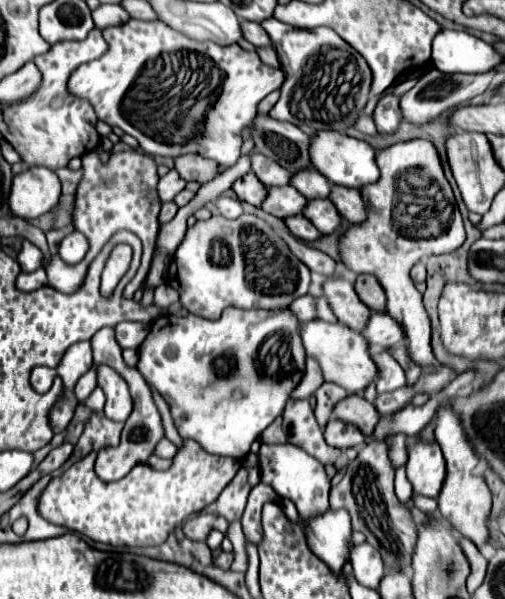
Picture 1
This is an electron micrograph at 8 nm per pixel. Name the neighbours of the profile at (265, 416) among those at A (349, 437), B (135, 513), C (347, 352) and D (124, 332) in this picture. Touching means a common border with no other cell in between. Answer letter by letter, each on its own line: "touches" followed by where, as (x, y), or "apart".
A: apart
B: touches (208, 451)
C: touches (300, 339)
D: touches (145, 337)

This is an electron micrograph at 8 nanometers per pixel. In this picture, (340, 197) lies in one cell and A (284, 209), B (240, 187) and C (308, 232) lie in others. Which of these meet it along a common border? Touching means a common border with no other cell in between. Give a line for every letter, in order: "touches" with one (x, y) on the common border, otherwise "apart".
A: apart
B: apart
C: apart

